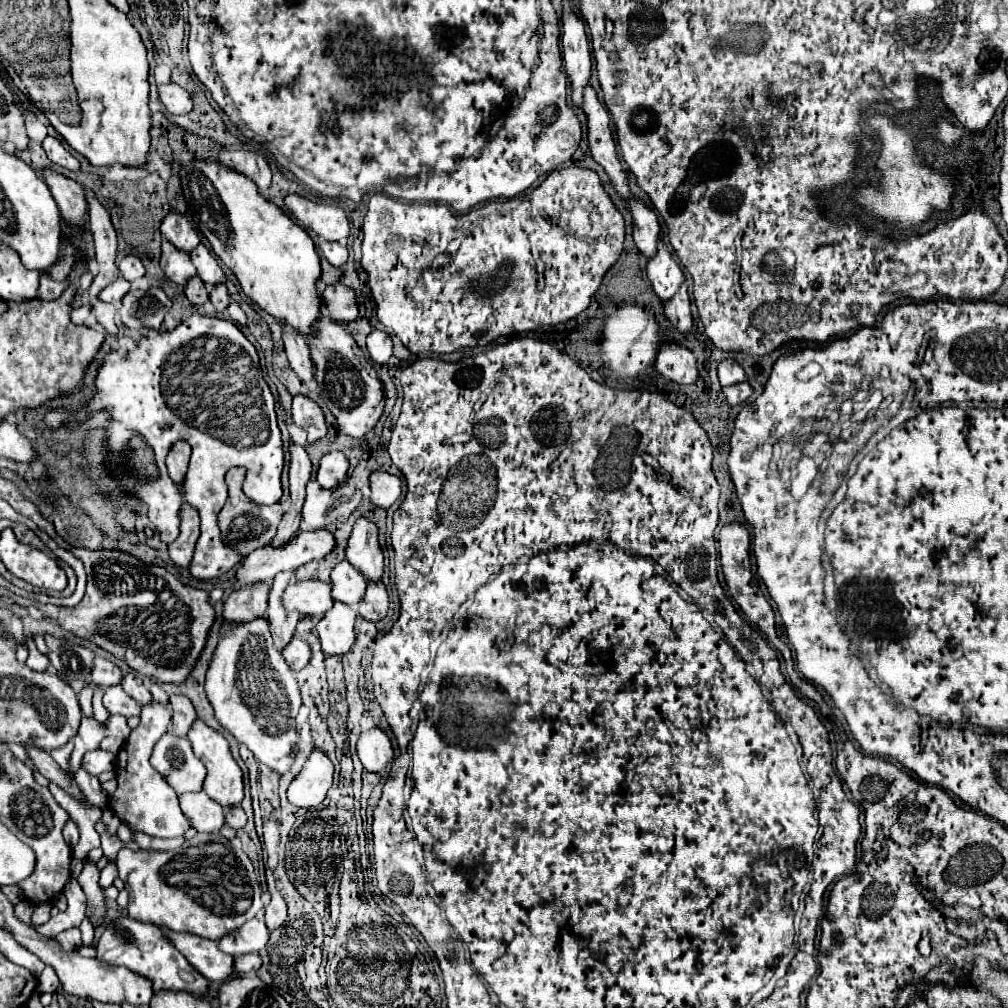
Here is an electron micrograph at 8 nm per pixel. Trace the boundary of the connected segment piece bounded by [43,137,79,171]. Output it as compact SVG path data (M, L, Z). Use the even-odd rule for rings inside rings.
M45 137L43 149L45 149L47 157L49 157L53 163L57 163L57 165L69 169L69 171L79 171L79 161L61 145L59 139L55 139L55 137Z

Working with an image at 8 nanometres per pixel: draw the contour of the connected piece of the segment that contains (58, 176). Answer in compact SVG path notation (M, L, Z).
M43 167L41 177L49 185L51 195L57 201L63 217L73 225L73 229L81 227L87 219L87 201L83 187L77 181L65 177L63 173L57 173L47 167Z

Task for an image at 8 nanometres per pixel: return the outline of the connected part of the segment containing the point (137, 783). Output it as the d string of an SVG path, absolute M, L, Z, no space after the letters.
M151 703L141 709L141 723L137 729L131 731L129 739L121 747L115 763L115 777L117 777L117 791L109 797L109 807L115 815L129 827L131 833L147 833L151 837L171 839L181 837L191 825L179 807L177 793L173 787L151 767L149 757L155 743L169 731L171 723L171 709Z

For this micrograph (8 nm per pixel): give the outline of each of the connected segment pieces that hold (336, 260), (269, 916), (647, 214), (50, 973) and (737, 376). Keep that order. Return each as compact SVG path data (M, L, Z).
M321 241L319 245L319 251L321 255L335 267L341 267L347 263L347 257L349 257L349 251L343 243L329 243L329 241Z
M267 869L267 885L269 885L269 893L271 893L271 903L265 907L265 923L273 931L277 927L281 927L287 917L287 901L281 897L281 893L275 885L273 869Z
M631 197L627 207L629 207L631 215L633 215L633 239L635 239L635 245L639 247L639 251L645 257L651 259L653 253L657 251L657 235L659 235L657 215L639 197Z
M47 965L43 969L43 973L39 975L39 987L37 987L41 993L55 993L59 989L59 977L55 973L55 969L51 965Z
M723 359L719 363L719 381L721 385L733 385L733 383L741 383L747 381L741 365L733 359Z

